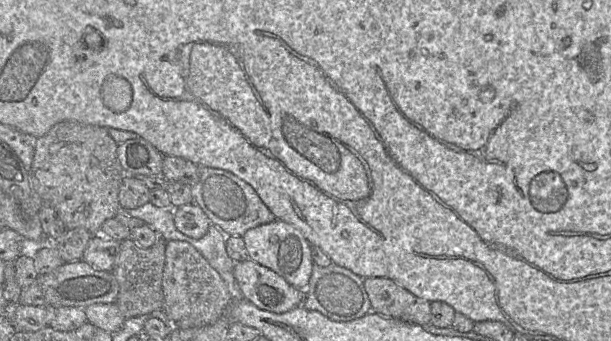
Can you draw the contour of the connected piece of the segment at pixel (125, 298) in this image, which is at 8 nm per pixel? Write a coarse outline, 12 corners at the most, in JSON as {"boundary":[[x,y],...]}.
{"boundary":[[121,242],[112,273],[125,319],[163,311],[166,243]]}

